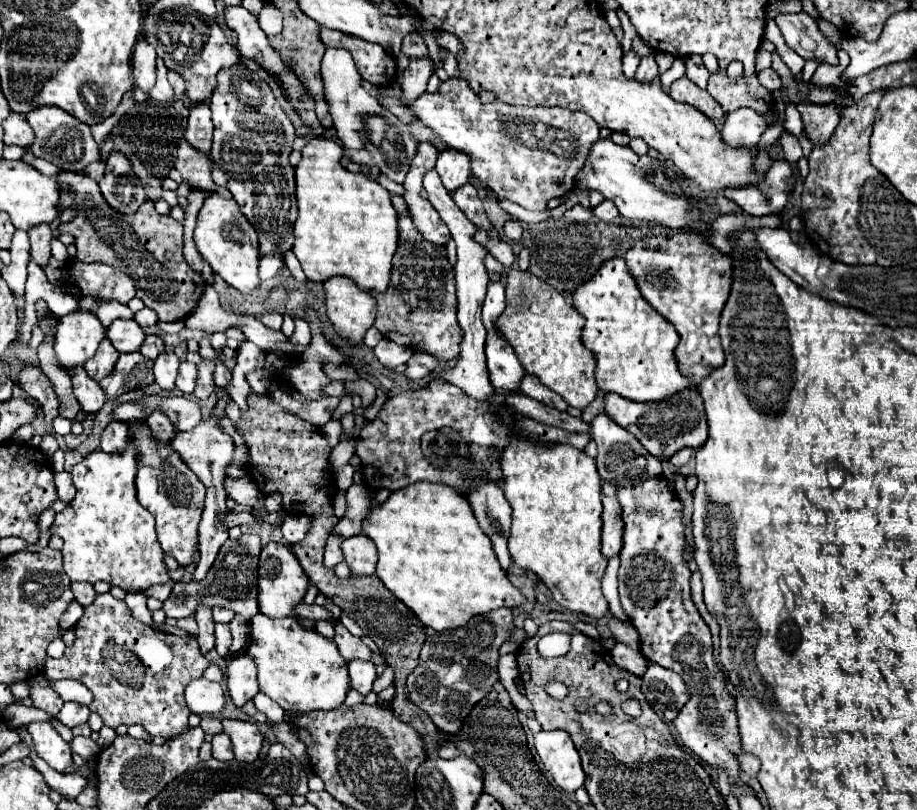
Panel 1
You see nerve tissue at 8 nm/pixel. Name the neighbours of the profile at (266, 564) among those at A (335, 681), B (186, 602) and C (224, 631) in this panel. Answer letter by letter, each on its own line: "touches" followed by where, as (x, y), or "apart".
A: touches (277, 617)
B: touches (257, 580)
C: apart

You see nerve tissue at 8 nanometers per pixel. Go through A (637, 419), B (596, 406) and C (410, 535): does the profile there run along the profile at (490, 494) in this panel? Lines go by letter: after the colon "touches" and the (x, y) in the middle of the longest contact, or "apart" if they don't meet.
A: apart
B: apart
C: touches (485, 535)

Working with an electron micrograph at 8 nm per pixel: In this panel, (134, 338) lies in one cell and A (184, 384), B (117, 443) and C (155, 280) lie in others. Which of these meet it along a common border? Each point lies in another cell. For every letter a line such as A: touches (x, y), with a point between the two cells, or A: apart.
A: apart
B: apart
C: apart

